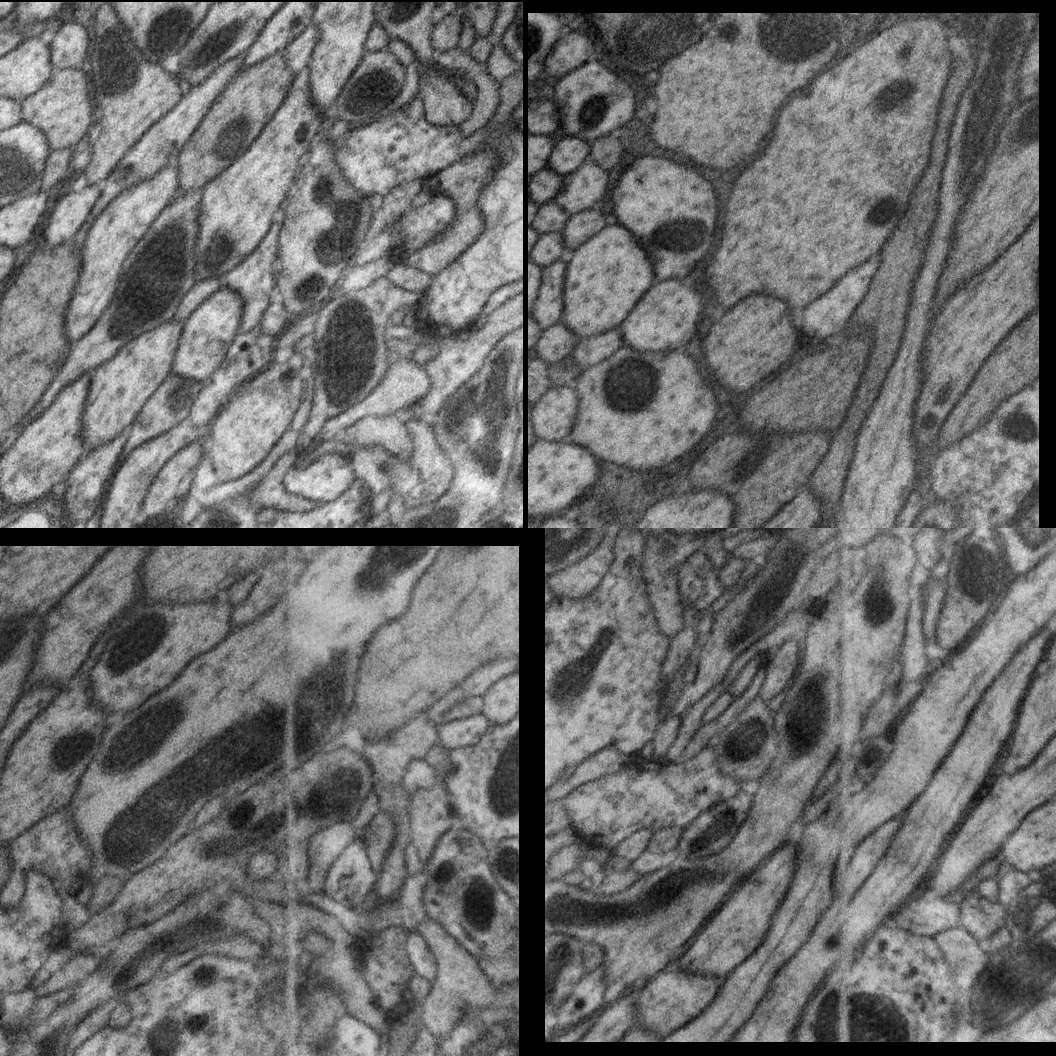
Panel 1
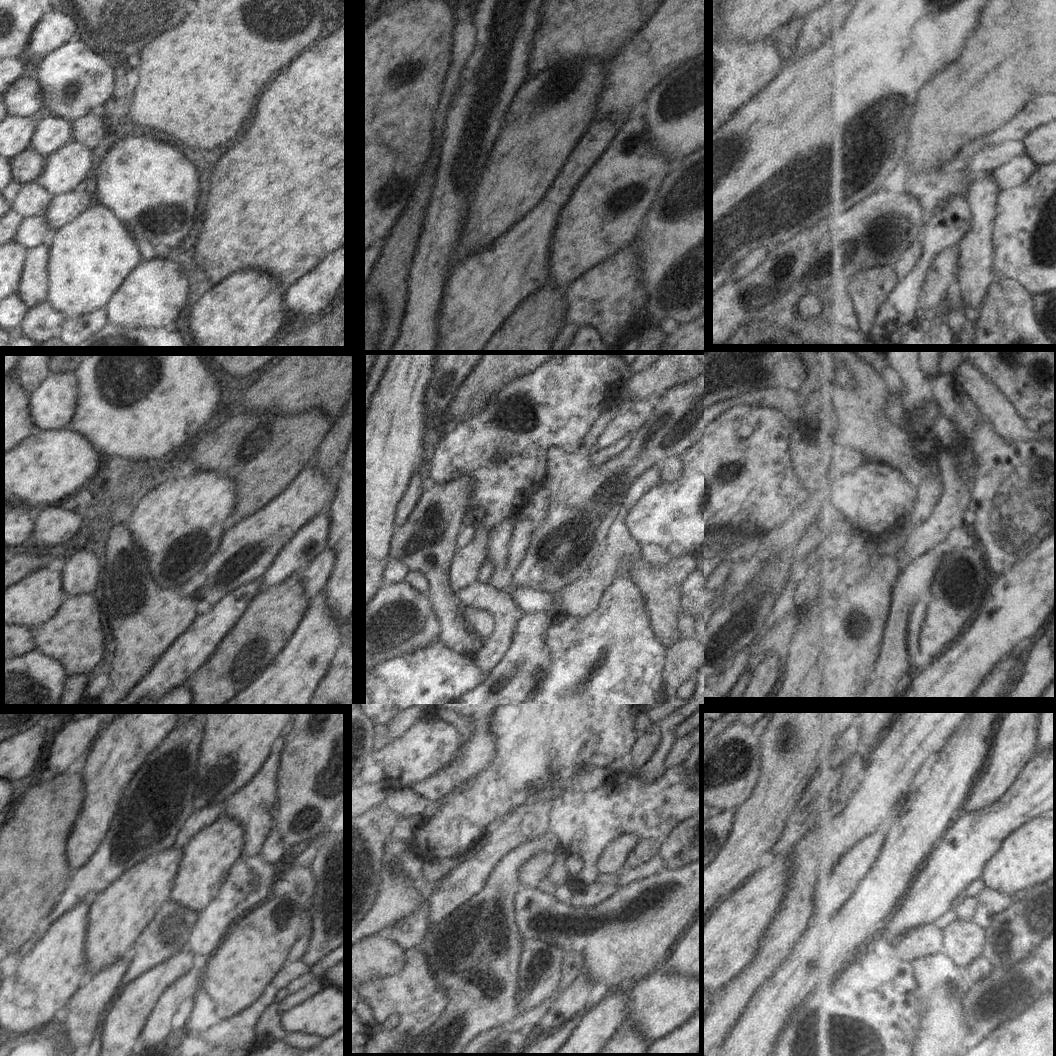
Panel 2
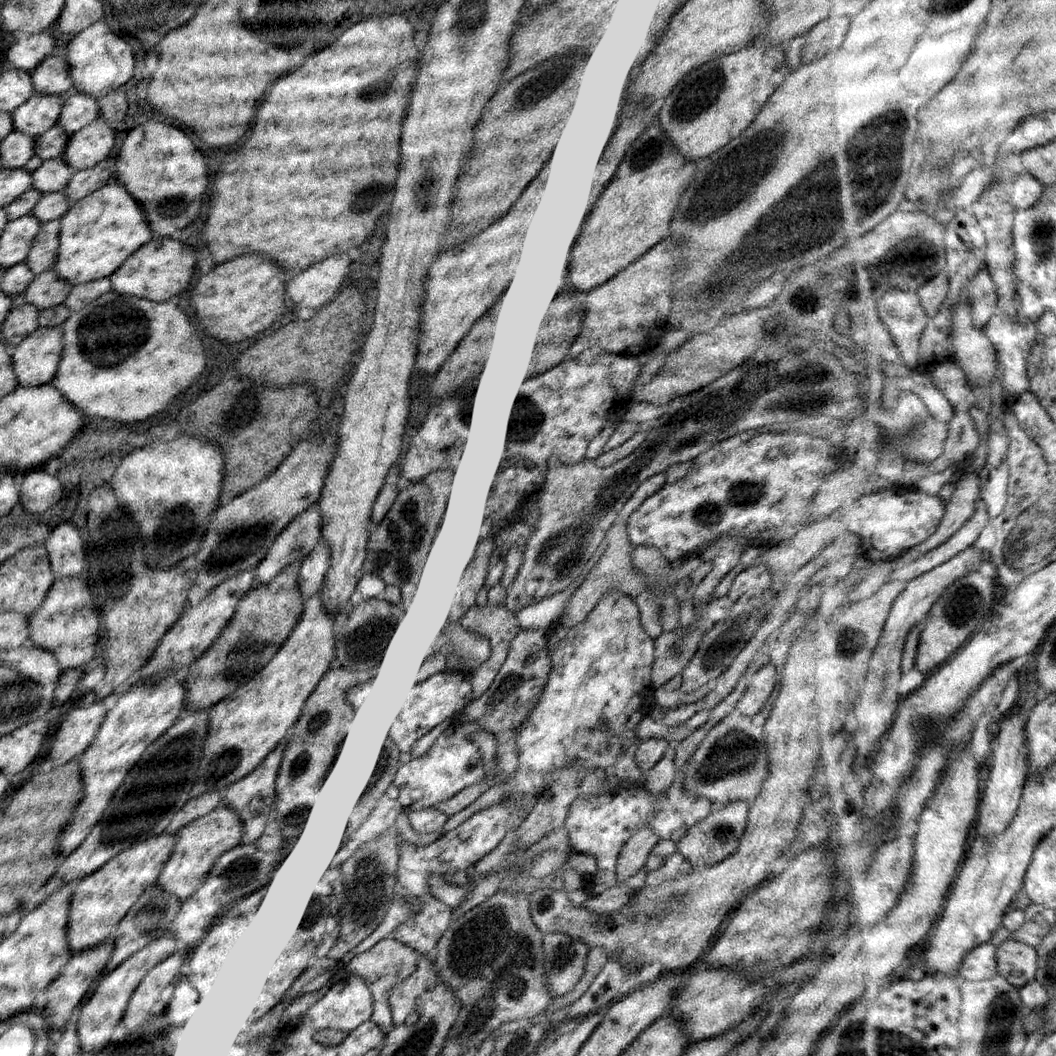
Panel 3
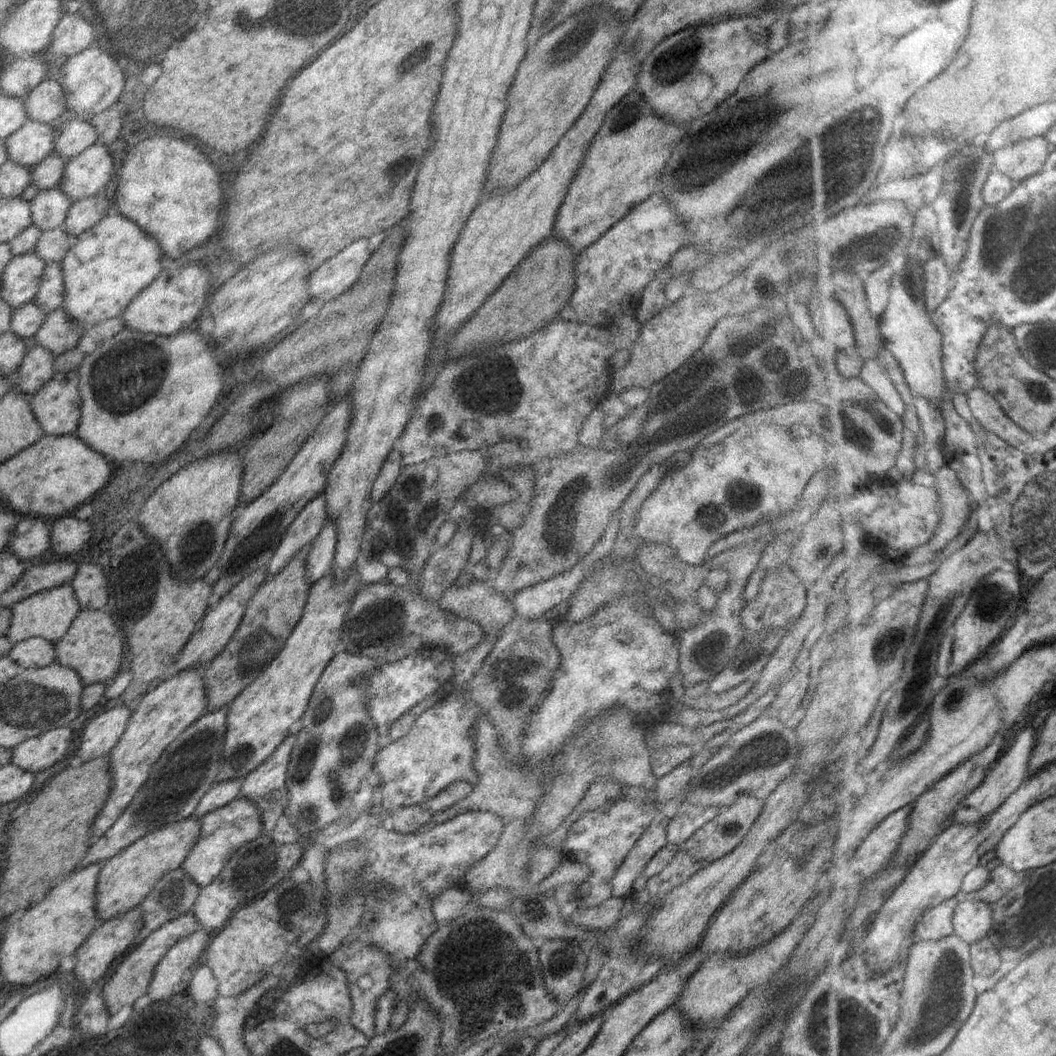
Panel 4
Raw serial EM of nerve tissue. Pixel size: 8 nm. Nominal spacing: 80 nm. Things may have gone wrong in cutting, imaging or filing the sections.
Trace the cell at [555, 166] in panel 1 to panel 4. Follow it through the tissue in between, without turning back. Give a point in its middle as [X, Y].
[70, 140]

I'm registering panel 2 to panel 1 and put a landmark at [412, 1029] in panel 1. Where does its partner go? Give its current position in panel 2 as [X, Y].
[946, 476]

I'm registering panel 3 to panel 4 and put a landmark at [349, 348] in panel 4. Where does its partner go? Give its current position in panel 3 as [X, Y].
[342, 356]

